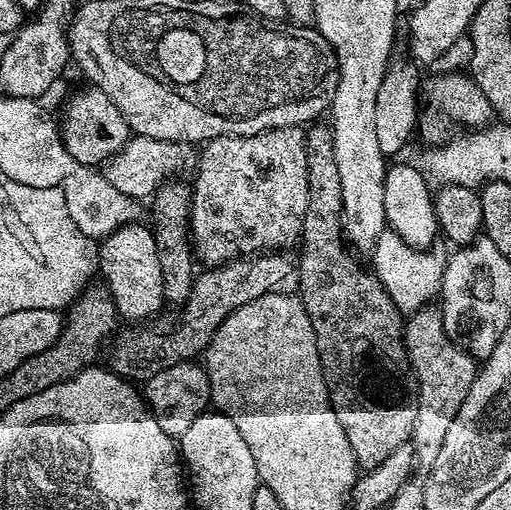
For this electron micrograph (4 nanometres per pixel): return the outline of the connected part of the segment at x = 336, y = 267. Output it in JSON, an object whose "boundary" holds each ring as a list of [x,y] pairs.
{"boundary":[[[311,124],[305,132],[309,193],[300,238],[304,247],[300,263],[296,265],[300,287],[298,295],[312,320],[322,374],[326,389],[330,392],[330,402],[336,411],[336,419],[340,419],[340,427],[344,427],[344,435],[348,435],[348,447],[352,447],[352,455],[363,470],[368,470],[384,463],[384,459],[388,459],[396,447],[407,444],[413,438],[418,410],[418,383],[406,354],[403,312],[392,302],[377,274],[369,268],[364,269],[350,255],[351,250],[342,231],[343,191],[336,164],[334,132],[331,126],[322,124]]]}

